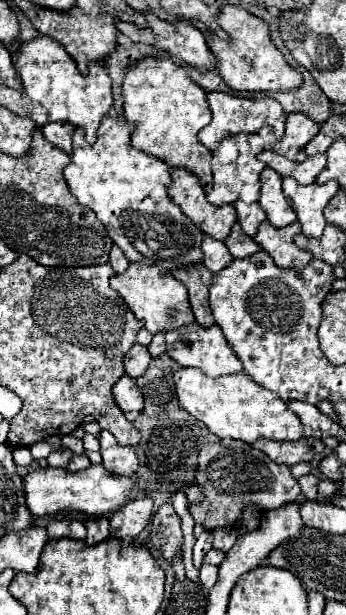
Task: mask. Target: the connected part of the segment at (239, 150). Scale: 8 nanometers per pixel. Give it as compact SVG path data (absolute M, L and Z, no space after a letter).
M258 133L254 135L236 135L226 137L220 141L220 145L212 151L212 173L214 173L214 187L210 193L206 193L208 201L214 205L222 203L234 203L236 199L242 199L244 203L256 203L260 197L260 173L266 167L262 161L256 159L256 155L264 151L264 141Z

